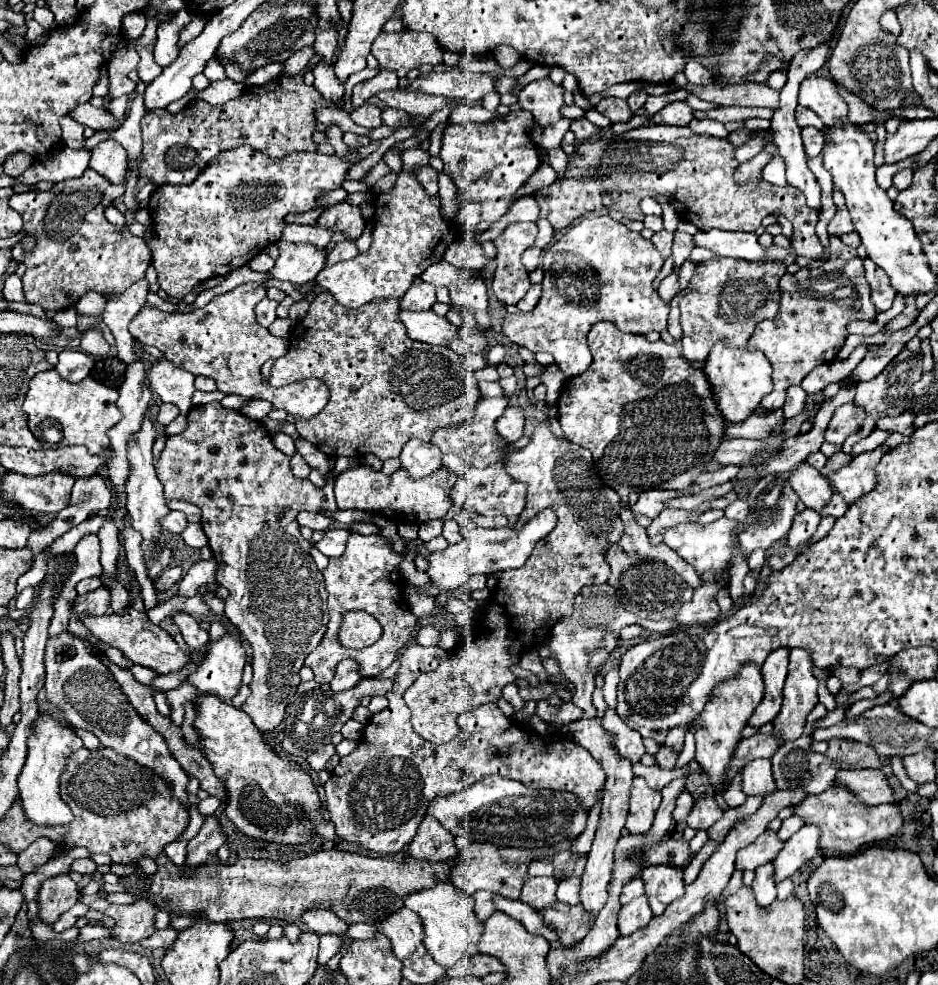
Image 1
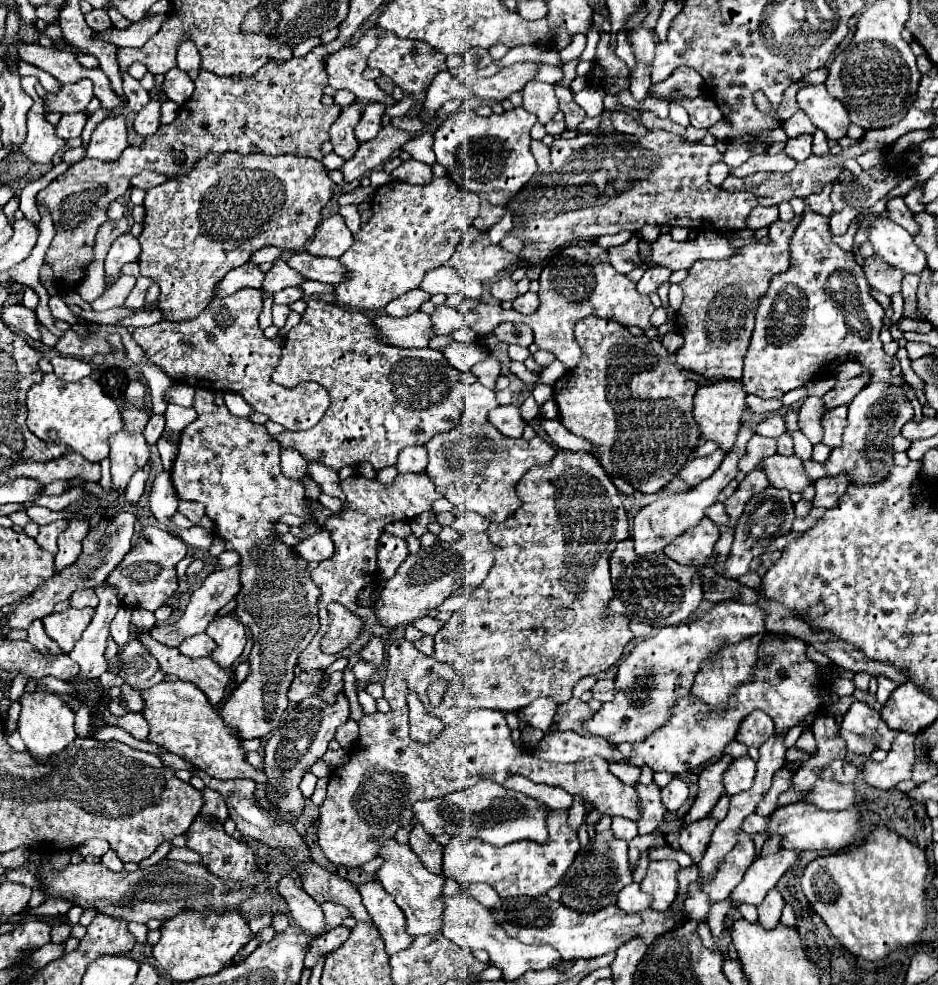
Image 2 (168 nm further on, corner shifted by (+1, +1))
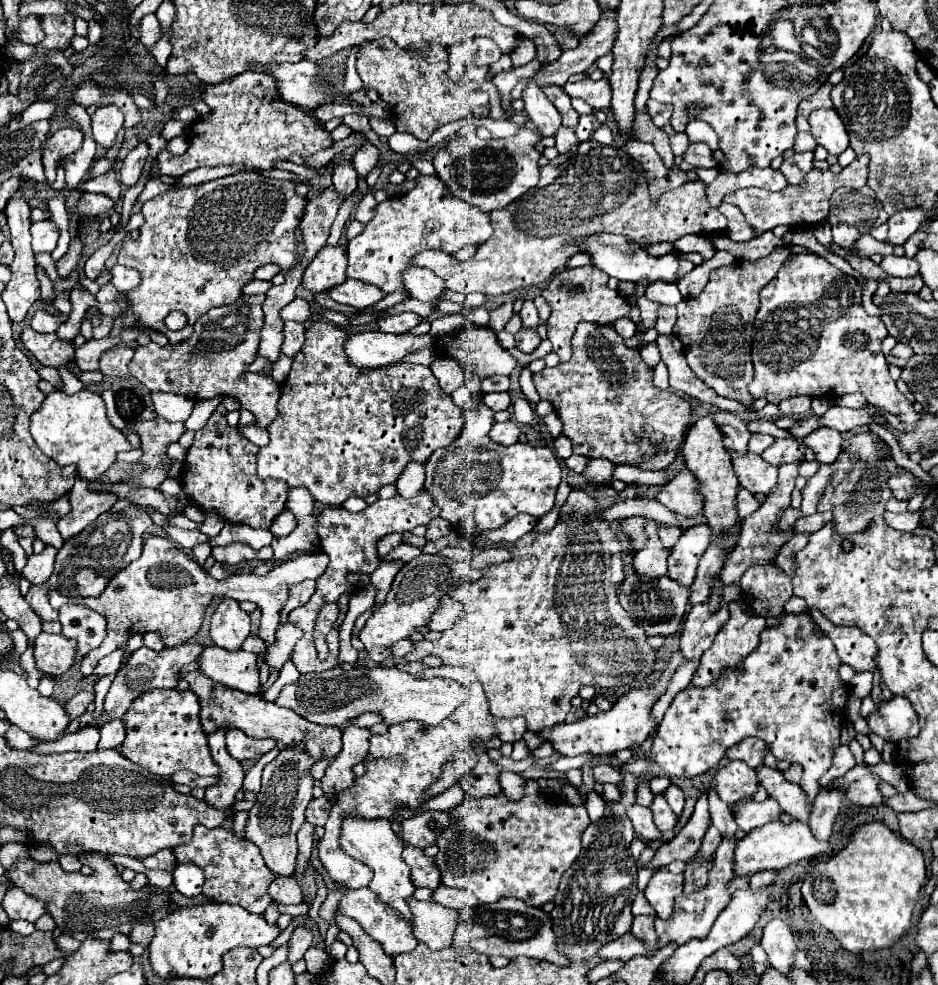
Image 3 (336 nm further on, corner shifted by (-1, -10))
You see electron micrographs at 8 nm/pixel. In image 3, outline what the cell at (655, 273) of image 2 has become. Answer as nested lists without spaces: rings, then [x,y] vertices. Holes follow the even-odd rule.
[[[646,295],[638,297],[638,299],[636,299],[636,305],[638,305],[640,313],[642,313],[642,325],[644,325],[646,329],[654,327],[654,325],[656,325],[656,317],[658,317],[658,307],[660,307],[660,305],[658,305],[656,301],[646,301]]]

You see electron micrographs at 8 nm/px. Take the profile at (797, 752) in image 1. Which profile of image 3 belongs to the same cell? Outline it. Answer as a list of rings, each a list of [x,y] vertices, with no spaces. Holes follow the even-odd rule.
[[[768,797],[766,801],[750,801],[750,803],[736,803],[734,805],[734,819],[738,823],[740,829],[744,829],[746,833],[762,827],[770,821],[780,821],[782,815],[782,807],[778,805],[778,801],[772,801],[772,797]]]

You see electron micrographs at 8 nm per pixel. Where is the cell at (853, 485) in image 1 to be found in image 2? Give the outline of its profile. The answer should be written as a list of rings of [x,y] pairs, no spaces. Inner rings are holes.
[[[840,474],[838,478],[820,478],[816,480],[816,496],[812,500],[814,506],[822,506],[822,508],[832,508],[836,506],[838,498],[844,494],[844,490],[848,488],[848,476]]]

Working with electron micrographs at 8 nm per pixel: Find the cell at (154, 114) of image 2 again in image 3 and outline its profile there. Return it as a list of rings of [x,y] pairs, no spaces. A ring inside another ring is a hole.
[[[140,141],[140,143],[126,155],[126,159],[122,161],[122,167],[120,167],[120,183],[122,183],[122,185],[132,187],[132,185],[140,179],[148,153],[150,153],[150,145],[144,143],[144,141]]]

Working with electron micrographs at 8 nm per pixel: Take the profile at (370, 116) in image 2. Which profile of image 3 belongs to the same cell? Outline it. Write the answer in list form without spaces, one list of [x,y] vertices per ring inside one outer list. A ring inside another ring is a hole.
[[[364,141],[362,147],[354,155],[354,169],[358,171],[360,177],[366,177],[378,163],[378,147],[372,145],[370,141]]]

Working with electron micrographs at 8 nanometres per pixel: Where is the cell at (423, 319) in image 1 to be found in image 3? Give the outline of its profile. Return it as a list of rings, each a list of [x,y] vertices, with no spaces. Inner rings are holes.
[[[368,331],[368,333],[354,333],[346,339],[344,349],[350,357],[350,363],[358,367],[384,367],[402,361],[406,355],[416,353],[424,347],[432,347],[434,337],[426,335],[412,335],[412,333],[382,333],[382,331]]]

